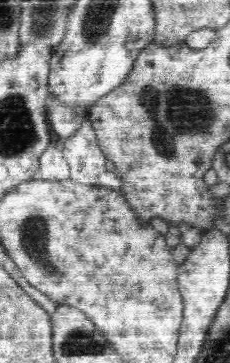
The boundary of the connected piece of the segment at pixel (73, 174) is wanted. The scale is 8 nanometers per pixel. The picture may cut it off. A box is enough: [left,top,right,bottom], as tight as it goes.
[63,104,119,191]

